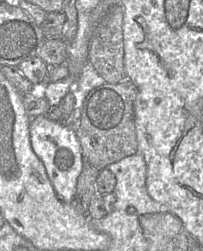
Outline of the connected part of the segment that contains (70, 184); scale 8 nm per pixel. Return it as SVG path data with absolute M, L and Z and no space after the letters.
M39 115L31 118L30 143L35 154L44 164L58 198L65 203L73 203L77 180L84 165L80 141L75 131L61 122L50 120L46 115Z

